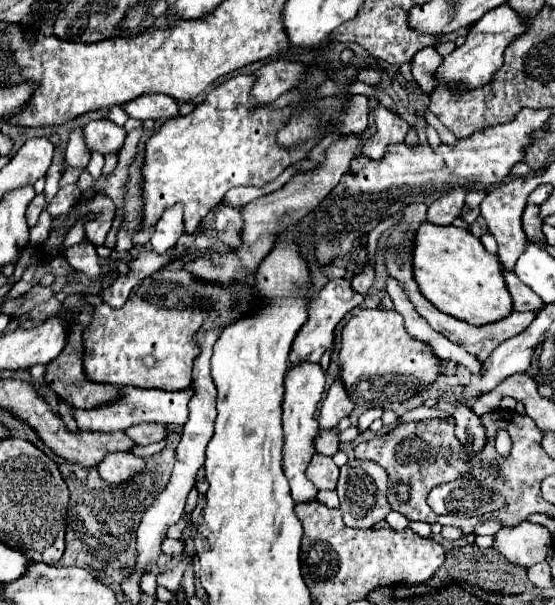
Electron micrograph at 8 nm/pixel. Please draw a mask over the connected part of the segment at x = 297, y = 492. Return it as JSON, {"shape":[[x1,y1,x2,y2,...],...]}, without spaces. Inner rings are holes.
{"shape":[[300,360,298,364,294,364,288,372,286,372,286,394,284,394,284,416,282,416,282,424,284,424,284,474,290,482,290,490,292,490,292,498,294,502,310,502,316,498,318,490,316,486,306,478,306,468,308,462,314,454,314,436,318,432,318,422,314,418,316,412,316,404,322,400,322,392,324,392,324,382,326,382,326,370,310,360]]}

